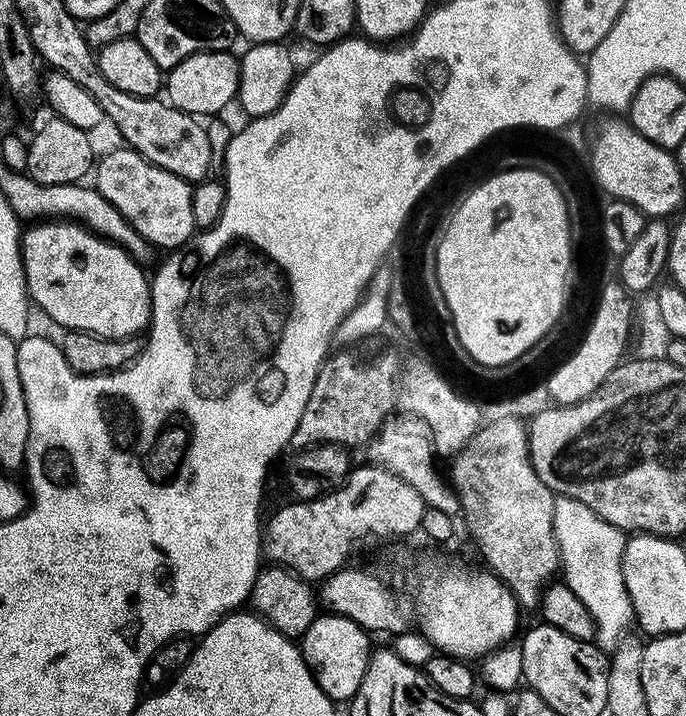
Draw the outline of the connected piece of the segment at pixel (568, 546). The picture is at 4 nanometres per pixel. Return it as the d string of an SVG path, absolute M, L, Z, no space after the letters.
M557 495L554 534L560 547L562 577L568 583L567 591L576 595L592 615L596 624L595 639L608 646L623 641L620 639L627 634L628 623L631 625L634 620L632 603L628 597L626 582L622 578L625 533L610 526L610 522L598 518L598 514L590 510L590 506L582 506L582 502L569 496Z

